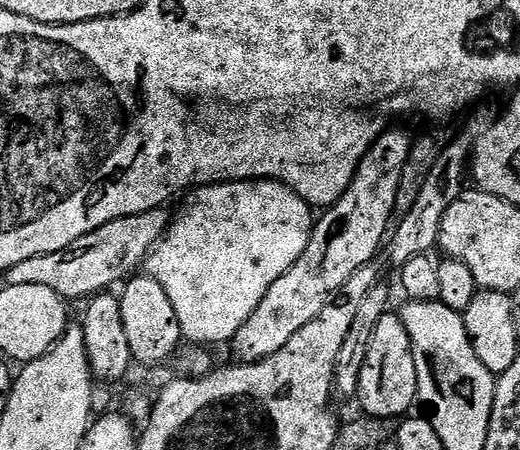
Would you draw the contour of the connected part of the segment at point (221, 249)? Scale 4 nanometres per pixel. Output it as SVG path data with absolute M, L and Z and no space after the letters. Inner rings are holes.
M270 180L217 182L209 186L198 187L194 194L195 199L184 208L183 215L180 218L178 215L172 221L171 225L167 227L167 235L151 251L145 263L145 270L150 278L157 280L157 284L161 284L161 288L165 288L165 296L169 296L169 300L173 304L173 312L177 312L181 332L188 343L191 341L199 342L195 344L207 344L203 342L227 344L230 343L231 337L239 331L241 324L245 324L245 320L249 320L249 316L253 316L253 312L259 307L261 300L265 300L265 292L269 292L269 288L273 288L273 284L277 284L277 280L281 280L281 276L285 276L285 272L289 272L289 268L293 268L293 264L297 264L297 260L301 260L301 252L305 252L305 248L311 239L313 229L311 213L313 210L300 194L295 194L281 182Z

